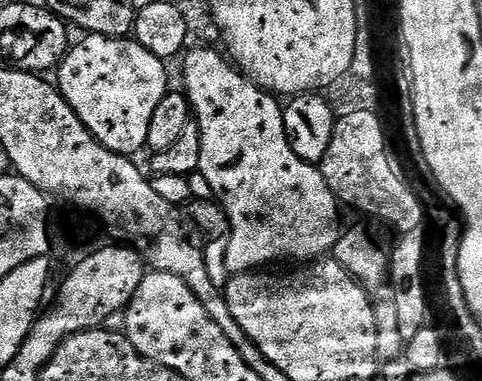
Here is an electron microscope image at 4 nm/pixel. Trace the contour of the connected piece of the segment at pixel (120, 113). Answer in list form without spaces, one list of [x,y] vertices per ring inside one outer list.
[[[84,33],[79,43],[68,49],[57,67],[57,85],[64,100],[77,112],[83,126],[105,148],[135,156],[147,145],[149,120],[157,104],[169,93],[164,59],[153,56],[130,37],[110,38]]]

